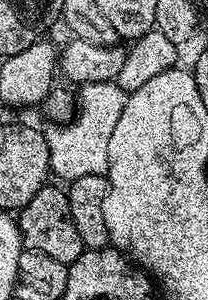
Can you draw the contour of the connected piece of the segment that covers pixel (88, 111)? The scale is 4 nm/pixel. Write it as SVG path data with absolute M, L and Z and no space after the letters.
M116 81L111 82L86 82L80 87L81 98L79 94L79 105L76 107L76 113L73 115L73 119L70 122L64 124L57 124L52 127L53 131L48 131L47 137L49 139L49 168L54 175L57 174L61 178L65 178L66 183L75 181L79 176L95 176L96 174L108 175L109 172L109 145L111 144L111 132L115 132L115 124L119 124L119 116L123 116L123 108L125 107L125 99L127 97L126 91L121 91L117 87Z

